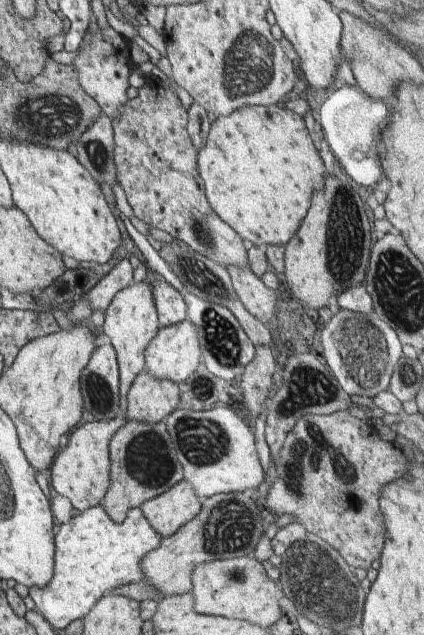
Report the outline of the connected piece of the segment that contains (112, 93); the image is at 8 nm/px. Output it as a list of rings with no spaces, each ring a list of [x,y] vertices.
[[[99,27],[98,32],[89,43],[85,41],[87,32],[88,29],[83,33],[83,41],[77,50],[81,54],[78,54],[72,64],[76,65],[81,87],[98,103],[101,110],[113,119],[117,115],[118,109],[128,100],[126,90],[130,86],[128,78],[133,70],[131,50],[128,41],[112,27],[107,30]]]

